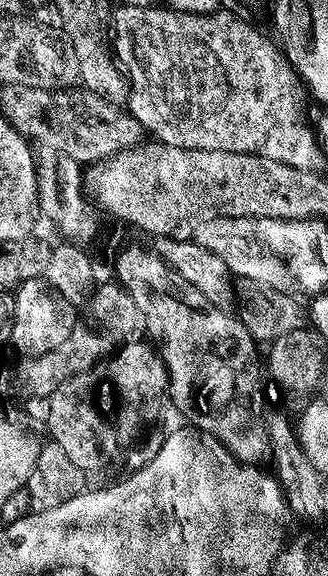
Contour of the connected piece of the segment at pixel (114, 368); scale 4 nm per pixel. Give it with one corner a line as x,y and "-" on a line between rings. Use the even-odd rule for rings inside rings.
152,342
127,343
113,351
109,364
109,379
117,394
117,419
115,430
118,440
133,439
141,431
141,426
157,411
157,402
163,399
169,385
169,374
161,360
158,348

